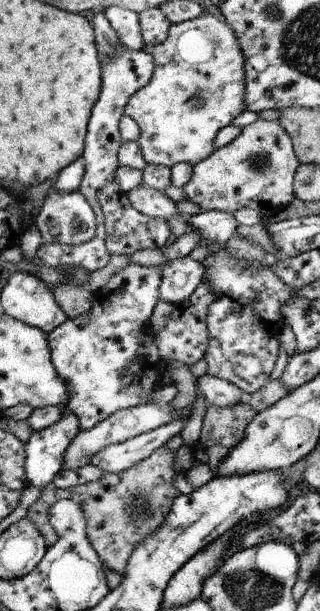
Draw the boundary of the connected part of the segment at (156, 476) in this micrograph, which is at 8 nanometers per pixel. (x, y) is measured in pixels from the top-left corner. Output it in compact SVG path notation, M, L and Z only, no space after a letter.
M162 446L144 461L130 467L128 471L104 472L96 481L68 489L58 489L50 482L41 488L40 497L29 507L28 519L38 527L40 533L43 533L49 548L59 540L48 515L52 505L62 498L82 501L87 536L91 544L99 552L104 567L123 576L135 546L164 524L166 512L170 511L174 497L179 494L173 483L173 477L177 474L173 469L174 455L170 449Z

